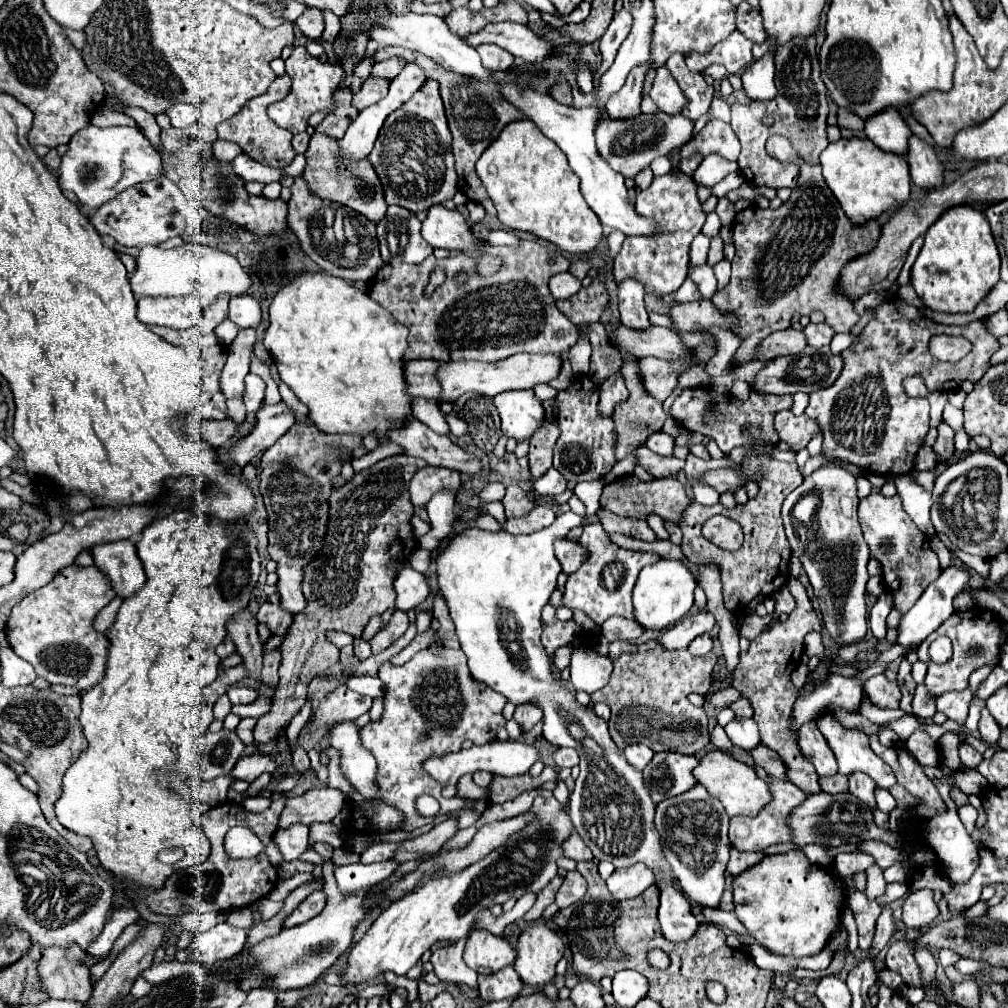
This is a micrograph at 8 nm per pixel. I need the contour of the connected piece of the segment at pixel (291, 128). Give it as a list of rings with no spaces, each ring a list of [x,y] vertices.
[[[296,46],[292,56],[286,60],[286,74],[292,78],[292,88],[284,100],[268,106],[268,116],[276,122],[276,126],[280,126],[292,134],[298,134],[298,132],[306,130],[308,118],[314,112],[318,112],[318,110],[328,112],[332,108],[332,94],[338,88],[338,84],[342,82],[344,70],[336,62],[320,62],[318,58],[310,56],[306,52],[306,48]]]

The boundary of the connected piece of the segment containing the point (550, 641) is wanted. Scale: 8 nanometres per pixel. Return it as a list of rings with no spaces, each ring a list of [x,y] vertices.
[[[546,604],[542,610],[542,646],[550,658],[552,678],[560,680],[560,670],[554,666],[554,652],[560,646],[568,646],[582,628],[576,622],[562,622],[556,618],[556,608],[552,604]]]

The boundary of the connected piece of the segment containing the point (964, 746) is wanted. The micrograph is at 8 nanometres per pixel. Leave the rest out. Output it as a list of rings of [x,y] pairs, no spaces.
[[[962,742],[960,748],[958,748],[958,752],[960,752],[960,760],[962,760],[966,766],[970,766],[970,768],[976,766],[976,764],[980,764],[980,760],[982,760],[982,754],[976,752],[976,748],[970,746],[968,742]]]

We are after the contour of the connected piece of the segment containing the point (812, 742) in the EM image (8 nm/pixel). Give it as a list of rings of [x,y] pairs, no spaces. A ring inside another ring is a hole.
[[[806,722],[800,726],[798,746],[810,758],[810,762],[814,764],[814,768],[820,776],[830,776],[830,774],[838,772],[834,754],[830,750],[830,746],[826,746],[826,738],[822,738],[822,732],[818,732],[816,722]]]

